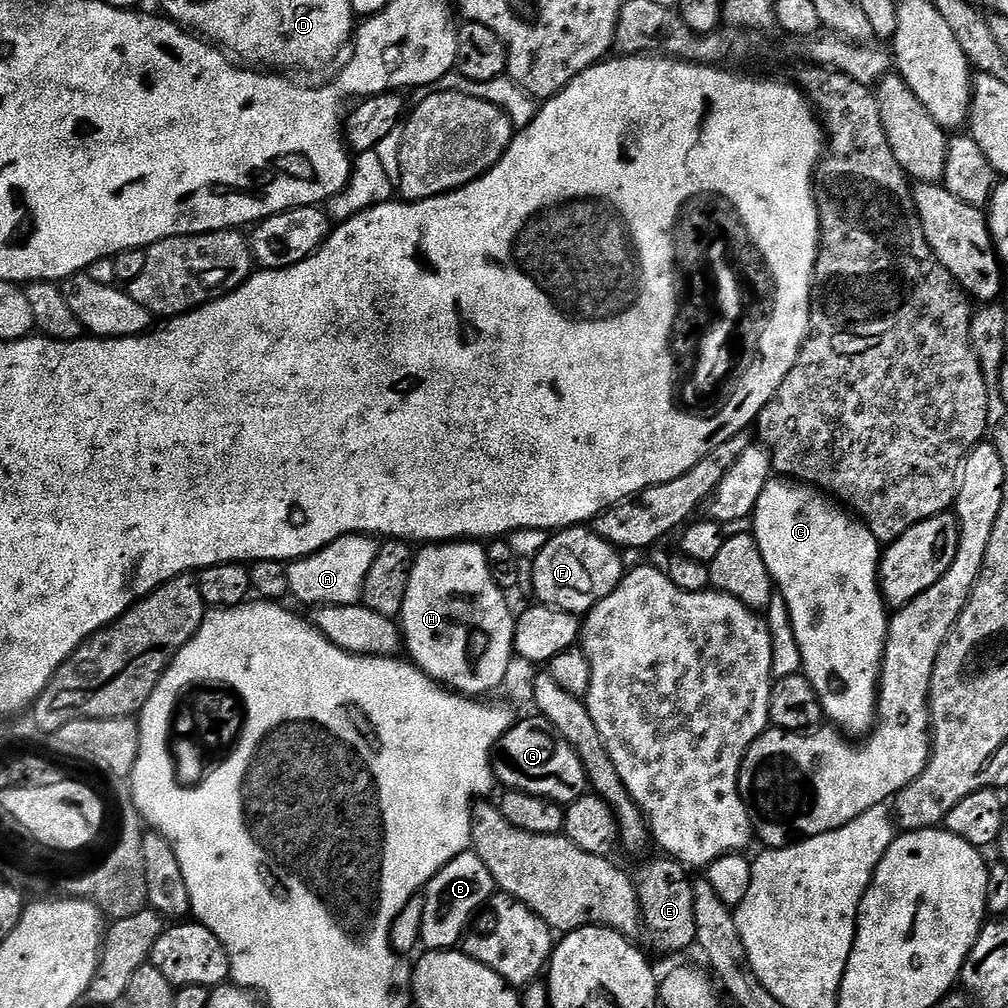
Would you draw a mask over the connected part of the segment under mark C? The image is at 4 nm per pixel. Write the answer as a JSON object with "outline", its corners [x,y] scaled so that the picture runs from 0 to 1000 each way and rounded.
{"outline":[[[789,474],[763,475],[762,481],[756,486],[756,490],[750,499],[749,516],[748,531],[752,542],[756,546],[756,554],[760,558],[763,569],[766,570],[769,586],[780,597],[784,617],[788,621],[788,633],[792,633],[792,645],[796,649],[797,670],[801,671],[802,676],[808,681],[808,685],[813,693],[813,699],[817,701],[818,711],[834,727],[840,728],[845,732],[856,731],[865,725],[869,717],[869,695],[873,685],[873,662],[877,656],[877,642],[881,636],[883,604],[877,597],[877,590],[873,588],[875,541],[873,537],[867,534],[865,527],[857,521],[856,516],[850,514],[844,507],[838,506],[826,493],[814,488],[813,484],[807,484],[806,481],[797,479]]]}

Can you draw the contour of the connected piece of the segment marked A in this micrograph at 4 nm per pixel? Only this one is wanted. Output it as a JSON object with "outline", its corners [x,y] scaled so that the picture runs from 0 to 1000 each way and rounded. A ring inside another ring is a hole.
{"outline":[[[340,532],[327,538],[319,546],[302,552],[299,556],[291,556],[285,561],[286,586],[295,591],[305,601],[318,599],[356,599],[359,595],[359,581],[363,577],[363,568],[367,565],[371,554],[375,550],[377,540],[368,532]]]}

